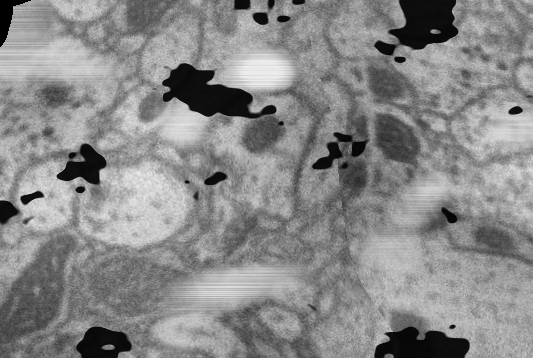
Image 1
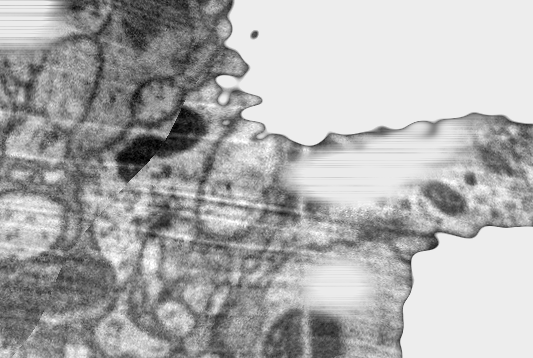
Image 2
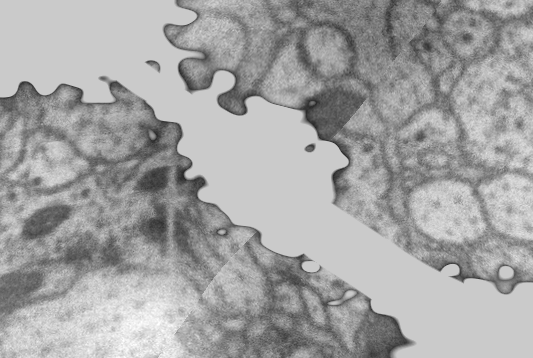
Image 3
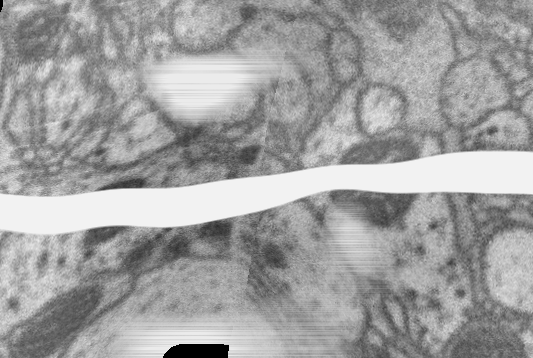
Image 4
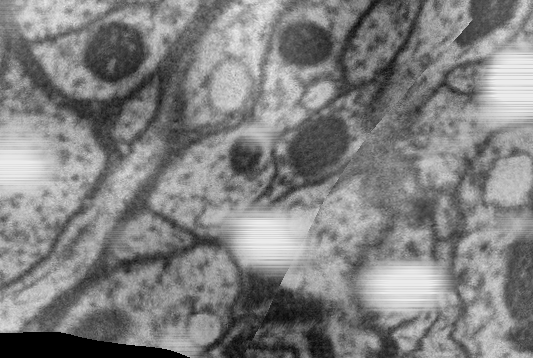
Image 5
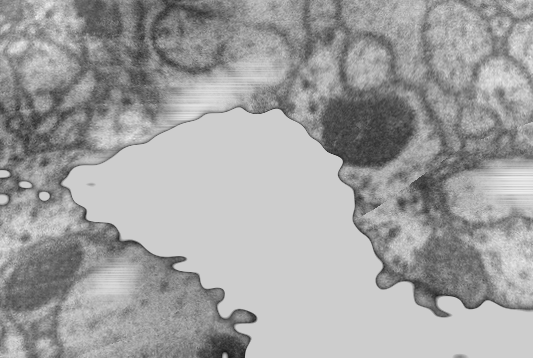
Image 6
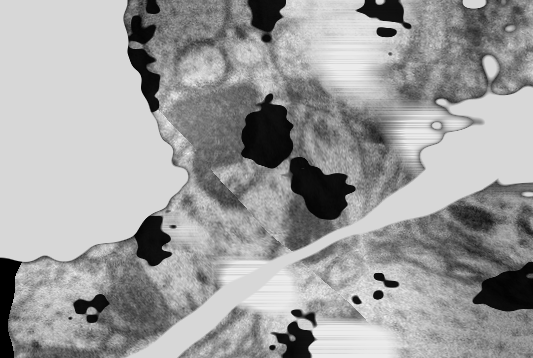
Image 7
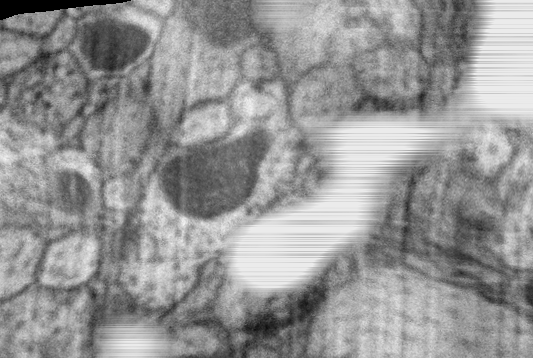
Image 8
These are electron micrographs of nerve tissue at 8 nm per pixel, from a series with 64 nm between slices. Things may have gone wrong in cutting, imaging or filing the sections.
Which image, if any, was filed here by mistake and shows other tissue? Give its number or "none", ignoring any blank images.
5

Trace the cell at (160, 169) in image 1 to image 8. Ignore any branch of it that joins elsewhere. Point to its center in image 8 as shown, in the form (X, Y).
(71, 262)

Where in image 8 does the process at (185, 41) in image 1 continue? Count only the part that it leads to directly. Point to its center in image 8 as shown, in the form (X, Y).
(115, 137)

